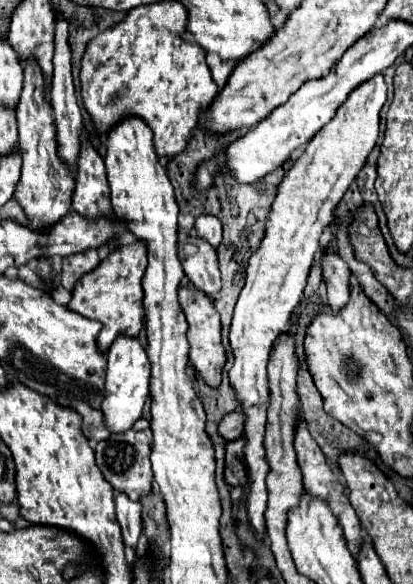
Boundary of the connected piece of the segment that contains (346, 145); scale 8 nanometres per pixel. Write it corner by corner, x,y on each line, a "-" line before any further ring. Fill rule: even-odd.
375,75
351,91
347,101
341,103
335,117
323,125
317,135
307,143
305,151
295,159
291,169
285,173
271,211
265,223
265,237
261,239
259,249
251,255
245,275
245,285
239,293
235,315
231,323
229,343
235,355
235,363
229,371
229,379
237,391
237,399
243,405
247,415
245,419
245,465
249,469
251,493
247,497
247,509
251,525
257,535
265,531
263,511
267,507
267,489
265,477
269,465
265,461
263,435
265,419
269,407
269,383
267,383
267,363
275,339
289,329
291,313
301,301
305,281
313,259
321,247
319,239
323,229
335,219
335,207
361,171
367,155
373,151
379,137
379,113
387,101
387,83
383,75

